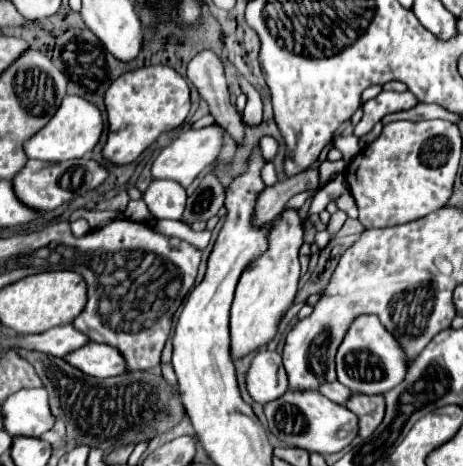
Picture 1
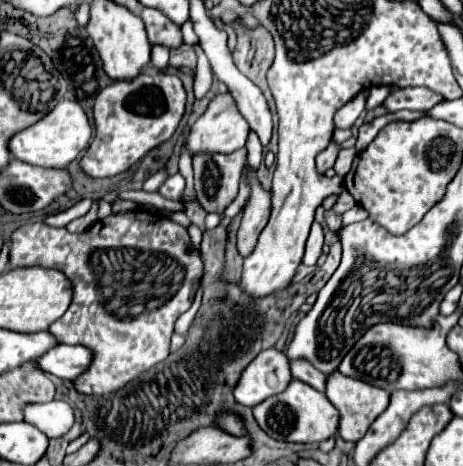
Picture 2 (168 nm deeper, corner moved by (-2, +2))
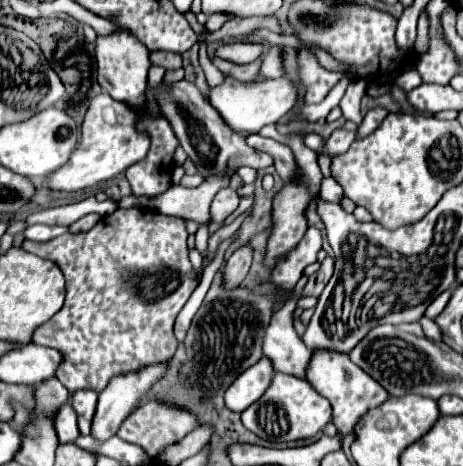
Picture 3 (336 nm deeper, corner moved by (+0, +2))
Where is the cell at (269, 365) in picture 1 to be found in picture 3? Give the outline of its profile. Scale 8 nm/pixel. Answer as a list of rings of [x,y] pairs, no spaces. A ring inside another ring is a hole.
[[[262,357],[256,365],[252,365],[248,371],[244,371],[226,391],[224,399],[228,409],[232,411],[244,411],[252,403],[256,403],[268,389],[270,381],[274,377],[272,361],[268,357]]]

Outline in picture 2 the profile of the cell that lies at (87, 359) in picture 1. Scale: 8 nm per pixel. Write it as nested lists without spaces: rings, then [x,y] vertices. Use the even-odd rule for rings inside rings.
[[[56,345],[34,359],[34,363],[44,373],[72,381],[78,373],[86,371],[86,365],[90,365],[90,349],[80,345]]]

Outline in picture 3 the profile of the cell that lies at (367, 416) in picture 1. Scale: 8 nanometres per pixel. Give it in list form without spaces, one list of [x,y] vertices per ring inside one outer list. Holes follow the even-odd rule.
[[[316,351],[308,365],[306,379],[322,397],[326,397],[330,401],[332,423],[336,425],[336,429],[342,437],[354,433],[358,421],[370,409],[380,407],[388,399],[388,393],[386,393],[386,389],[382,389],[382,385],[378,385],[372,377],[368,377],[368,373],[364,373],[360,367],[356,367],[348,355],[342,355],[336,351]]]

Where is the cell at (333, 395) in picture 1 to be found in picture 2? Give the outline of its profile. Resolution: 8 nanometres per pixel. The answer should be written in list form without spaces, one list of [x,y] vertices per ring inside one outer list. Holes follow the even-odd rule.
[[[294,359],[290,361],[290,371],[292,371],[292,377],[294,379],[300,379],[304,383],[308,383],[310,387],[318,389],[318,391],[324,391],[326,387],[326,375],[320,373],[318,369],[314,369],[314,365],[306,359]]]

